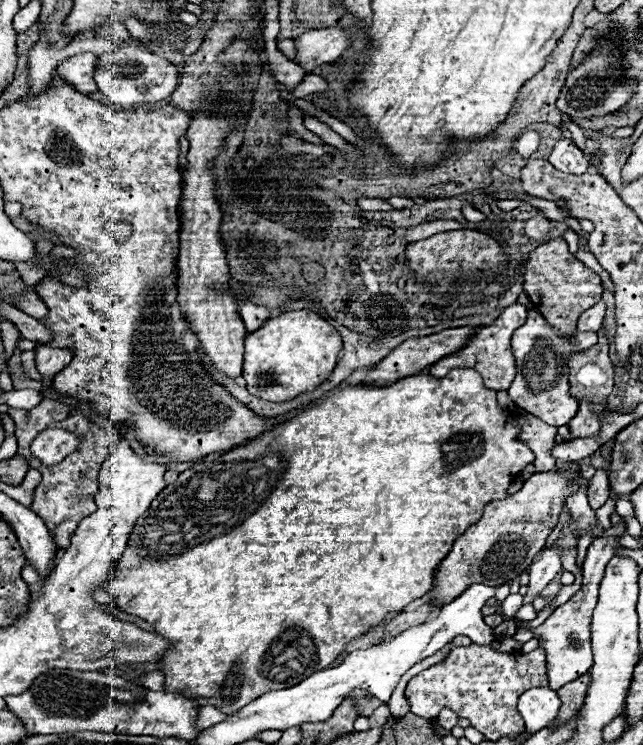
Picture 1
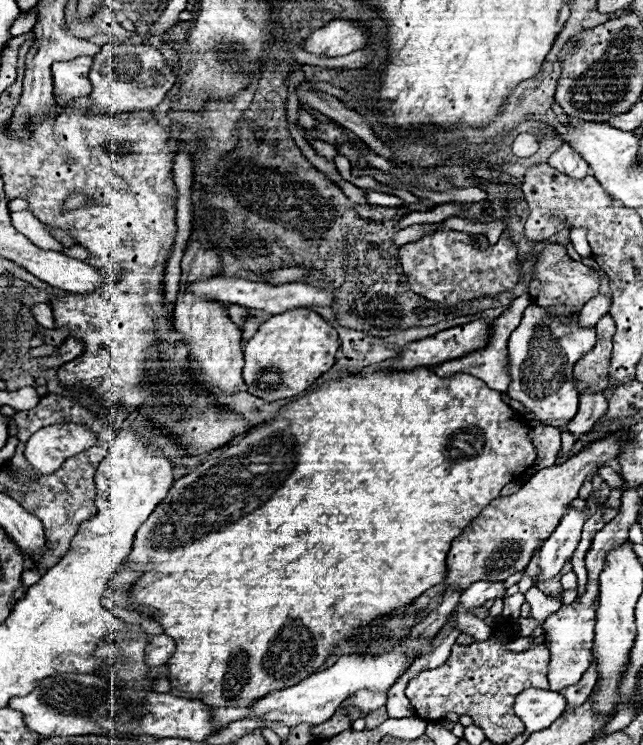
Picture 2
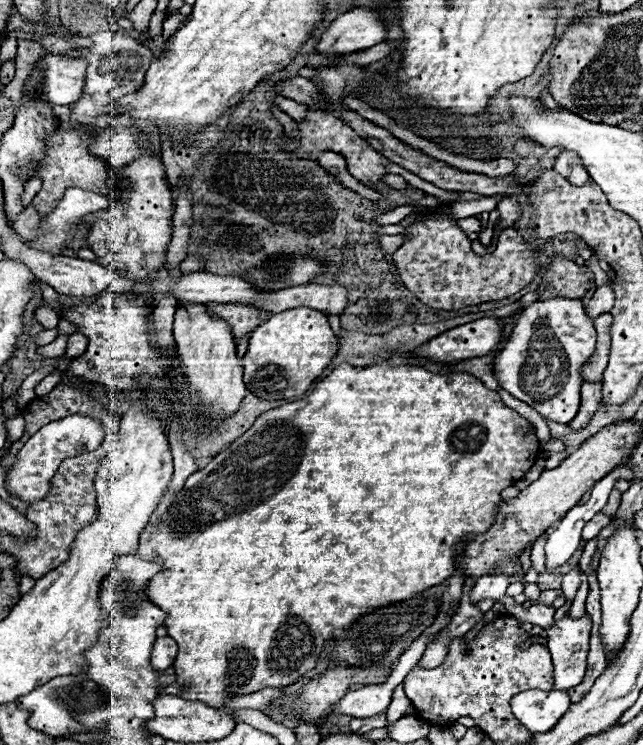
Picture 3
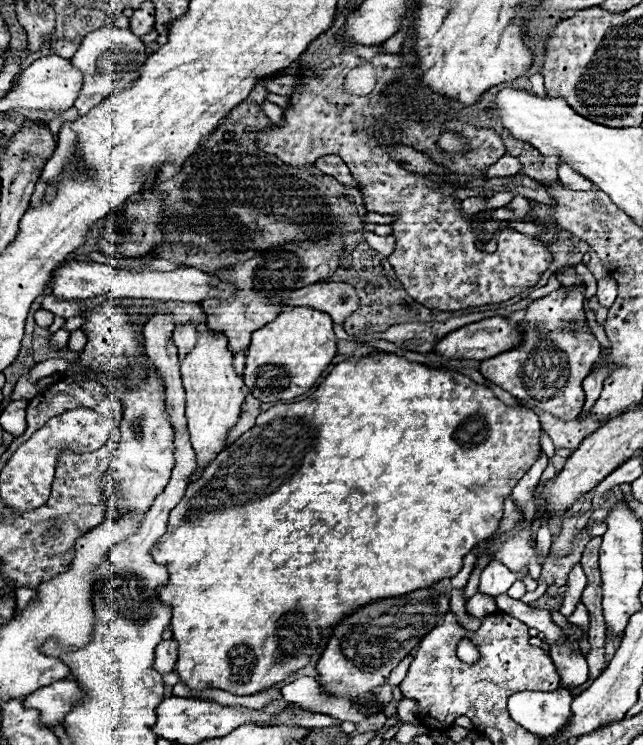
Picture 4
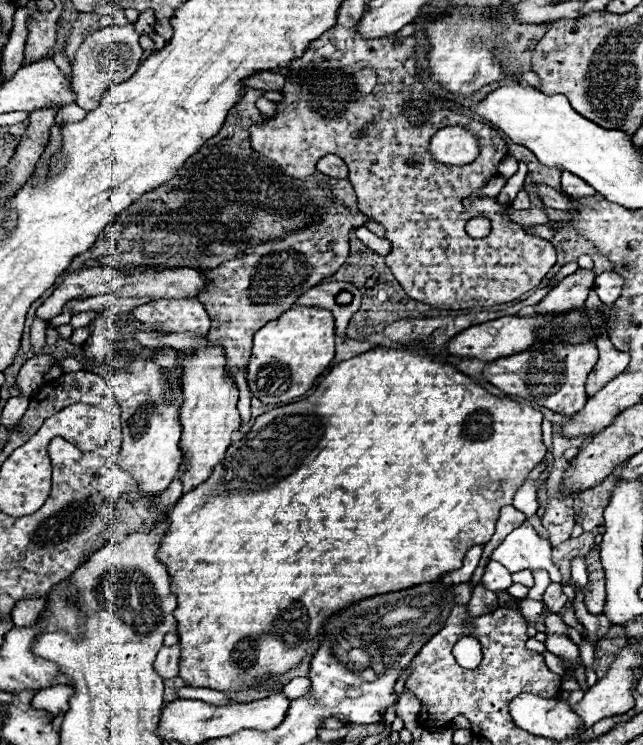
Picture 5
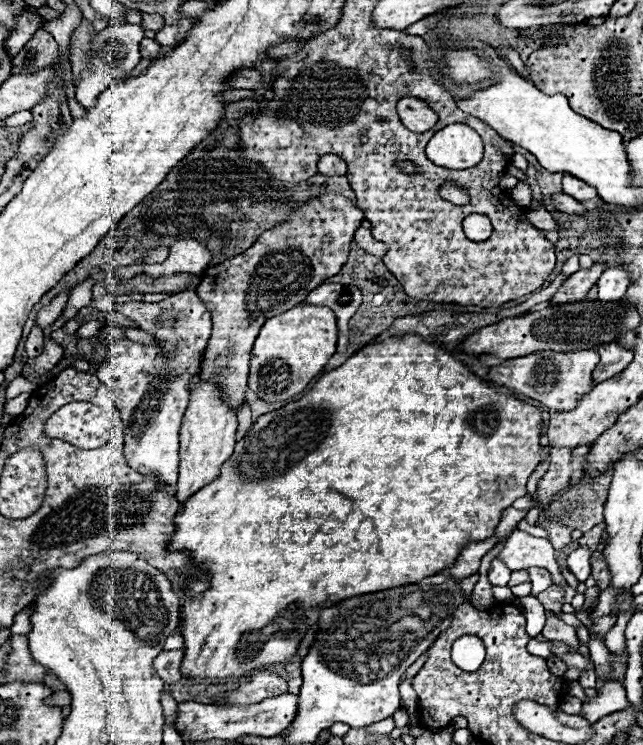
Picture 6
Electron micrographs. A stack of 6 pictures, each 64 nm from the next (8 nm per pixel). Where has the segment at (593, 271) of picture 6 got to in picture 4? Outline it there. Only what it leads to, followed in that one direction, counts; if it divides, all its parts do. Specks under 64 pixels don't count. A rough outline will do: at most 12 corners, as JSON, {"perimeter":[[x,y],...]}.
{"perimeter":[[586,284],[528,306],[482,376],[564,420],[600,356]]}

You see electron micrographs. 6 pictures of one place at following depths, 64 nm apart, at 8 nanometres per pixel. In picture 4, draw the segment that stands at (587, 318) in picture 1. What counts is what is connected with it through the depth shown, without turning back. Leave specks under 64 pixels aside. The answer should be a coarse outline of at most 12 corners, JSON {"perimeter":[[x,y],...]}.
{"perimeter":[[612,276],[598,280],[598,302],[610,308],[618,296]]}

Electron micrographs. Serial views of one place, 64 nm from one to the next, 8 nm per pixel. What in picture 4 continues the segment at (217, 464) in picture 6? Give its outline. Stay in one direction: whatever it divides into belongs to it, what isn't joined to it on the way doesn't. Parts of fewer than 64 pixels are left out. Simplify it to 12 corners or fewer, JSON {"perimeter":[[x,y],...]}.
{"perimeter":[[176,326],[194,482],[240,418],[226,336]]}

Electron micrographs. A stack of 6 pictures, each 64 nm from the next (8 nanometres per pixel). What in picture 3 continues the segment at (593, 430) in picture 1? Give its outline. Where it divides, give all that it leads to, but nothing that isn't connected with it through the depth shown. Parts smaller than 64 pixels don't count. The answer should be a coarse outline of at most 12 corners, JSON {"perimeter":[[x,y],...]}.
{"perimeter":[[602,382],[582,384],[582,402],[570,422],[580,430],[594,416],[602,400]]}

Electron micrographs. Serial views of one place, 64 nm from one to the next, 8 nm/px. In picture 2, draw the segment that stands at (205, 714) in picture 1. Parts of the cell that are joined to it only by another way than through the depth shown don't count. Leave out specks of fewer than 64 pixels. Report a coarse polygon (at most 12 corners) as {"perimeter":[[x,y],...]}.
{"perimeter":[[212,708],[214,724],[252,716],[250,708]]}

